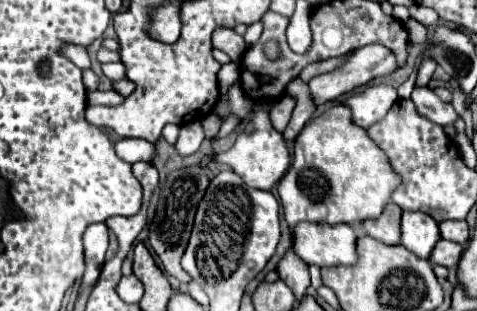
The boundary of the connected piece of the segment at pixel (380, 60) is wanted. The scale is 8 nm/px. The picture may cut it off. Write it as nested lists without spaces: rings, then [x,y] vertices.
[[[368,44],[364,48],[358,48],[356,52],[352,52],[352,56],[342,64],[338,66],[336,70],[332,72],[326,72],[326,74],[320,74],[320,76],[314,76],[310,82],[308,82],[308,92],[310,92],[310,98],[316,106],[328,102],[328,100],[336,100],[340,98],[342,94],[346,92],[352,92],[354,88],[358,86],[364,86],[368,84],[370,80],[378,78],[378,76],[386,76],[386,74],[392,74],[396,70],[396,64],[394,64],[394,56],[392,52],[382,46],[382,44]]]

